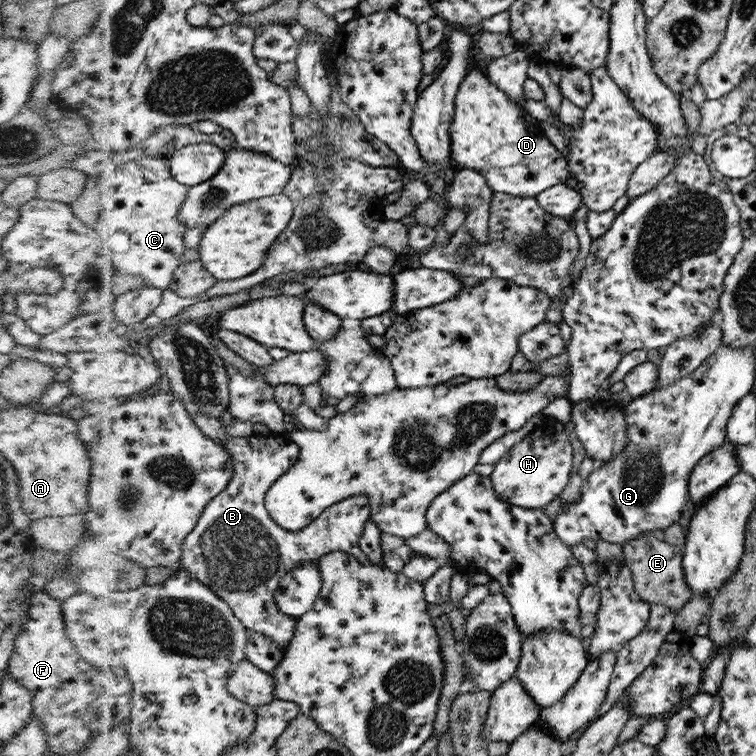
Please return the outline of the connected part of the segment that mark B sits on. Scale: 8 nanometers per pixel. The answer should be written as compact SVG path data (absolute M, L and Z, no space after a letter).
M201 412L192 418L202 432L212 440L222 442L233 453L236 475L225 493L207 506L197 529L186 537L183 566L228 602L253 632L270 636L286 651L297 633L299 620L286 614L278 605L277 591L281 589L282 579L298 567L318 565L322 558L336 550L346 550L363 564L372 565L366 552L358 546L371 520L372 503L358 494L326 508L326 512L306 528L287 530L269 512L267 498L278 480L301 458L301 447L293 439L292 432L236 438L218 418Z

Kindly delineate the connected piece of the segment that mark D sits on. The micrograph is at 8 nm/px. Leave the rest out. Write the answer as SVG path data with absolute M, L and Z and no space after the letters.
M471 69L468 73L466 73L466 78L464 81L462 81L461 88L458 89L457 98L455 100L455 114L453 115L453 124L452 128L449 130L449 133L452 135L453 162L455 168L459 170L462 168L477 170L478 173L485 175L489 186L496 193L511 194L515 197L522 198L535 197L537 194L540 194L542 191L549 189L551 186L560 185L566 182L567 179L571 177L568 160L565 158L565 155L562 154L562 151L549 141L549 137L541 128L541 123L526 123L525 118L522 119L520 108L518 108L517 104L513 102L513 99L510 98L510 96L506 94L506 92L503 91L500 87L494 84L488 75L482 73L482 71L478 69Z

